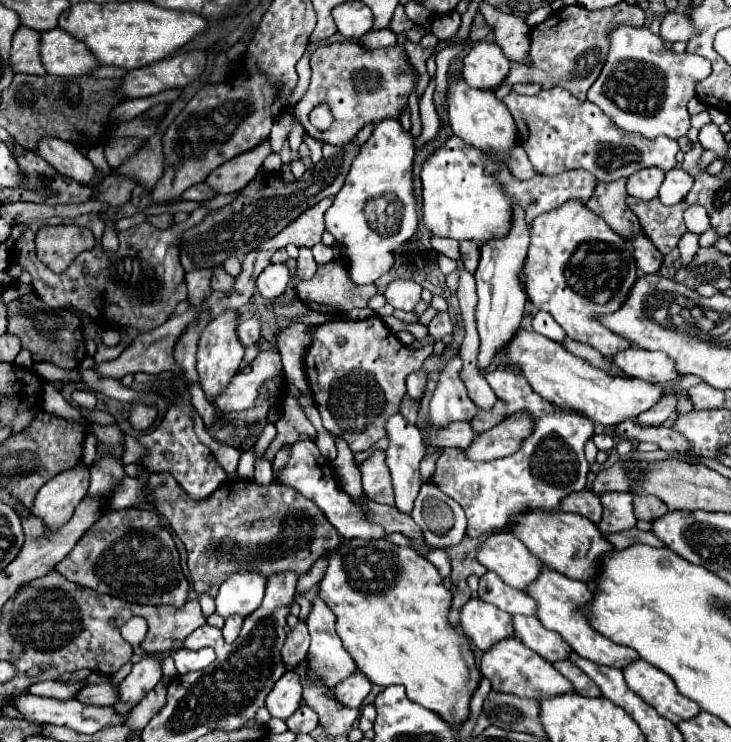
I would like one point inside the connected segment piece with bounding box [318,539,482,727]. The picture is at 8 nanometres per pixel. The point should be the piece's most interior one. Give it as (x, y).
(402, 636)

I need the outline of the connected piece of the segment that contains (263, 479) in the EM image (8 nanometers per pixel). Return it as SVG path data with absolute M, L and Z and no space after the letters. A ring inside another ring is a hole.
M260 455L254 463L254 481L258 481L260 485L270 485L274 481L272 463L268 459L264 459L264 455Z

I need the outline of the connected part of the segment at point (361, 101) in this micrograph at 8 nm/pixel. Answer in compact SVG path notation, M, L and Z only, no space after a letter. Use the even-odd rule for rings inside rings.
M352 41L320 45L310 57L310 69L310 87L296 105L294 117L304 125L310 137L330 145L350 143L356 133L368 123L378 123L382 119L400 119L402 109L406 109L408 105L408 95L414 89L414 73L402 45L374 51L368 51ZM322 103L330 107L330 113L334 117L332 125L326 131L316 129L308 121L310 111Z

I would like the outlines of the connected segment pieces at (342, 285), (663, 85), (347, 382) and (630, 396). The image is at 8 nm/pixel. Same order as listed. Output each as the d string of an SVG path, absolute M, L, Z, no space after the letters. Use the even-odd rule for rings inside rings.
M330 261L320 265L310 281L296 283L296 293L308 309L338 315L366 307L368 299L376 295L376 285L354 285L348 271L340 263Z
M618 25L610 29L610 51L608 59L604 63L604 69L596 83L588 91L588 99L598 105L610 121L630 133L640 133L648 139L654 139L658 135L666 135L670 139L680 139L690 129L690 113L686 109L686 103L696 97L696 83L698 79L706 79L710 75L710 61L700 55L692 53L674 53L664 45L664 41L648 31L646 27L630 27L630 25Z
M372 315L362 321L350 319L332 319L328 323L318 325L312 331L312 343L304 355L304 371L308 379L308 387L312 391L312 399L320 411L322 425L326 431L340 435L352 451L366 451L376 441L384 437L384 423L390 415L398 413L400 401L406 393L406 377L422 367L424 359L432 353L434 345L426 345L418 351L410 351L406 345L398 341L398 337L382 323L378 315ZM338 337L344 337L346 343L338 345Z
M520 329L506 349L510 363L526 375L528 383L538 395L542 395L558 407L578 411L606 427L638 417L640 413L654 407L664 395L664 389L654 383L634 379L628 375L612 375L604 369L592 367L588 361L568 353L562 343L550 341L544 335L526 329Z

